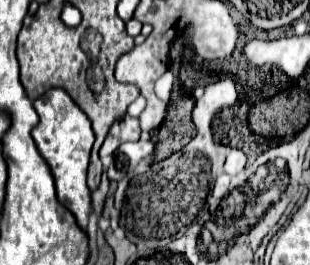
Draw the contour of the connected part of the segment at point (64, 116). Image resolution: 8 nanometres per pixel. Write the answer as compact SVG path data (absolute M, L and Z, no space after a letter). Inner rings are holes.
M63 88L47 90L41 98L35 100L35 110L39 114L39 124L31 130L31 136L39 148L39 154L45 158L45 162L51 168L51 174L55 178L57 200L75 214L77 224L85 230L91 210L91 192L85 180L87 180L89 154L95 142L91 120Z

